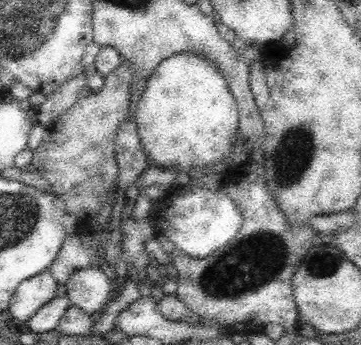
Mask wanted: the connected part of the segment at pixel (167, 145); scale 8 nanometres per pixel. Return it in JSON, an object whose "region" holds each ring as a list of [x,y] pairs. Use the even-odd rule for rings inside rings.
{"region":[[[193,52],[175,54],[159,64],[157,70],[151,74],[134,112],[137,135],[141,139],[149,164],[165,170],[187,172],[192,176],[194,170],[202,168],[209,170],[213,166],[217,167],[217,164],[223,164],[221,160],[229,159],[230,150],[235,144],[235,136],[239,133],[239,119],[235,97],[219,67]]]}

